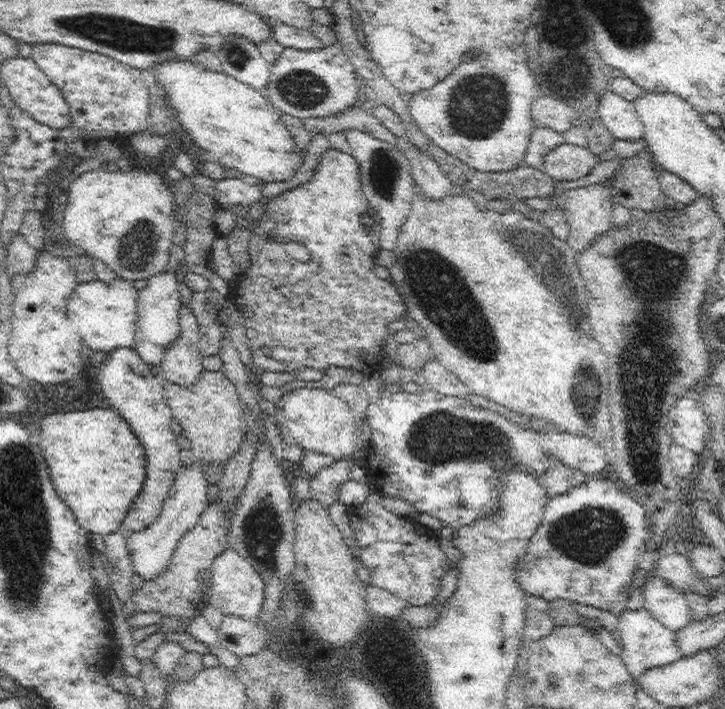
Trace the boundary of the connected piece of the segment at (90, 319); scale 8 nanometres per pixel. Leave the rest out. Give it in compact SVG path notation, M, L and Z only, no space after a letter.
M118 276L111 282L103 282L95 277L85 280L88 284L80 284L74 298L69 300L68 318L74 328L82 332L86 346L94 350L114 350L116 348L133 347L136 338L138 318L138 297L140 290L132 281Z

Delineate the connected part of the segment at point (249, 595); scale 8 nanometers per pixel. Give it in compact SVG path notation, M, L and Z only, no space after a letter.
M224 549L211 566L211 586L209 598L211 609L217 609L226 618L236 616L245 621L262 620L265 617L265 598L267 582L260 576L257 568L242 558L234 549Z

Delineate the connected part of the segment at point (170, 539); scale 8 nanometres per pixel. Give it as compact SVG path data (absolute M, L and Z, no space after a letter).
M202 463L188 468L183 466L158 520L144 530L127 532L127 544L134 568L144 580L156 578L166 570L180 540L197 525L197 522L200 522L202 513L208 506L206 497L208 483L207 473Z

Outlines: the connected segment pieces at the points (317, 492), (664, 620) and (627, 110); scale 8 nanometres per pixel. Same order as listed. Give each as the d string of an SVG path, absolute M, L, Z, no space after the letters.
M353 459L335 461L324 470L321 470L316 478L310 482L310 499L318 502L328 510L338 500L338 486L350 478Z
M652 579L645 586L643 597L643 609L668 630L678 634L690 624L691 610L687 598L664 585L664 581Z
M606 91L600 99L599 119L616 138L636 140L644 137L644 125L638 116L636 104L614 91Z

